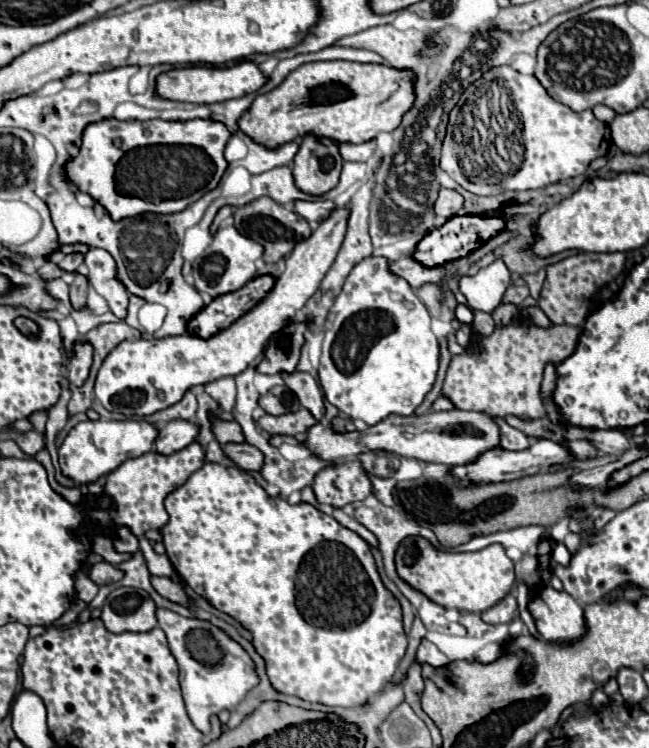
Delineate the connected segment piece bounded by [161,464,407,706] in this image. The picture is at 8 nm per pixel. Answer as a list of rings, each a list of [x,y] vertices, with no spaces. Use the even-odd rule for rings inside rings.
[[[203,464],[197,472],[189,476],[189,480],[183,486],[179,486],[175,492],[171,492],[165,498],[165,508],[169,512],[169,522],[161,528],[161,534],[163,534],[165,552],[173,568],[179,572],[179,578],[185,584],[189,584],[197,594],[207,598],[217,610],[227,612],[229,616],[233,616],[253,632],[253,644],[257,652],[267,660],[267,674],[273,688],[277,688],[283,694],[299,696],[307,702],[323,702],[327,706],[359,706],[391,682],[395,668],[407,650],[407,636],[401,624],[401,606],[397,598],[383,586],[375,568],[373,554],[361,536],[341,526],[333,516],[319,512],[311,504],[301,502],[297,506],[291,506],[287,500],[269,498],[265,490],[249,474],[241,472],[237,466],[227,468],[221,464]]]

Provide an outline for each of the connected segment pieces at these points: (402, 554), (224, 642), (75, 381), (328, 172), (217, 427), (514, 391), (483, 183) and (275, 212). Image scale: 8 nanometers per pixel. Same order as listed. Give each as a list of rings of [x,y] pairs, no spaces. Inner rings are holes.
[[[409,536],[395,552],[395,568],[401,580],[425,594],[431,602],[461,612],[483,612],[495,606],[511,592],[515,582],[513,562],[501,544],[491,544],[477,552],[447,552],[433,548],[431,542],[421,536]]]
[[[157,608],[157,620],[159,620],[159,628],[167,634],[169,648],[179,664],[179,684],[181,684],[181,692],[183,692],[183,700],[185,700],[189,718],[201,732],[207,732],[209,718],[213,714],[219,714],[221,710],[229,710],[229,712],[235,710],[237,704],[247,696],[247,692],[259,684],[259,676],[255,672],[255,662],[243,650],[241,644],[231,640],[221,629],[207,621],[187,618],[177,614],[177,612],[171,612],[167,608]],[[195,628],[207,630],[217,640],[219,648],[223,652],[223,658],[217,663],[217,666],[205,666],[205,664],[191,658],[191,654],[187,652],[185,636],[189,630]]]
[[[75,344],[73,354],[75,356],[71,360],[67,360],[65,368],[67,368],[67,374],[69,374],[69,384],[81,386],[89,376],[93,348],[91,348],[91,344]]]
[[[303,136],[297,156],[293,158],[295,184],[307,194],[325,194],[339,182],[343,158],[333,140]]]
[[[211,418],[211,432],[217,438],[219,444],[227,442],[245,442],[245,436],[241,432],[241,426],[235,420],[221,420],[221,418]]]
[[[529,318],[497,326],[491,336],[473,334],[471,348],[451,356],[441,396],[451,400],[459,410],[485,412],[491,418],[505,418],[509,414],[519,418],[543,418],[547,416],[539,396],[543,370],[549,362],[557,366],[561,360],[567,360],[575,352],[579,336],[579,326],[551,324],[549,328],[541,328]]]
[[[499,66],[491,68],[477,82],[473,82],[461,96],[459,104],[451,110],[447,136],[441,150],[441,168],[465,190],[479,196],[493,196],[505,190],[543,188],[567,178],[581,176],[595,158],[607,154],[609,146],[609,126],[597,120],[591,110],[573,112],[561,102],[553,100],[535,76],[519,74],[509,66]]]
[[[261,196],[261,200],[253,200],[253,202],[249,202],[241,208],[235,208],[233,210],[233,222],[235,222],[235,228],[243,236],[259,242],[265,248],[263,260],[269,262],[269,264],[277,262],[279,258],[289,256],[289,252],[295,248],[295,244],[305,240],[311,234],[311,228],[309,228],[305,218],[301,218],[299,214],[283,208],[275,200],[269,200],[267,196]]]

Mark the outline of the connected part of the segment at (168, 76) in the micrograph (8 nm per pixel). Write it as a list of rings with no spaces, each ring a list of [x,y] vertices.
[[[249,60],[237,62],[227,68],[213,68],[213,66],[187,66],[187,68],[173,68],[163,72],[155,78],[155,92],[161,98],[177,100],[177,102],[193,102],[193,104],[213,104],[231,98],[247,96],[259,90],[267,82],[267,76]]]

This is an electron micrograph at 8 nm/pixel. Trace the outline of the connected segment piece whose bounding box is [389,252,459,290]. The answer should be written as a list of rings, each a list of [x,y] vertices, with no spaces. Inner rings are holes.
[[[403,254],[399,260],[389,260],[389,270],[395,274],[395,276],[401,276],[403,280],[409,282],[409,286],[413,290],[421,288],[423,284],[437,284],[441,280],[445,280],[447,276],[453,276],[457,274],[459,270],[459,260],[457,262],[449,262],[447,266],[435,266],[435,268],[429,268],[421,262],[417,262],[413,258],[413,254]]]

